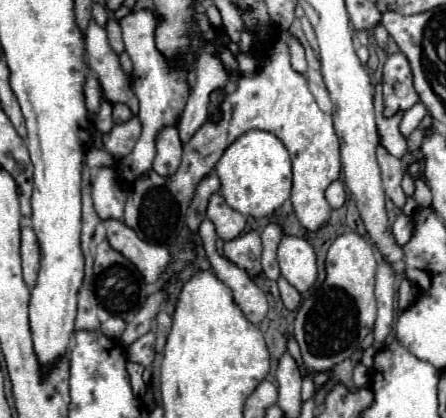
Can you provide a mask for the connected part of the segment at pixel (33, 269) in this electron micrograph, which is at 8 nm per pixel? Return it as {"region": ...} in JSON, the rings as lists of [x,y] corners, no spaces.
{"region":[[[21,228],[21,260],[23,260],[23,280],[33,288],[39,272],[39,244],[33,228]]]}

